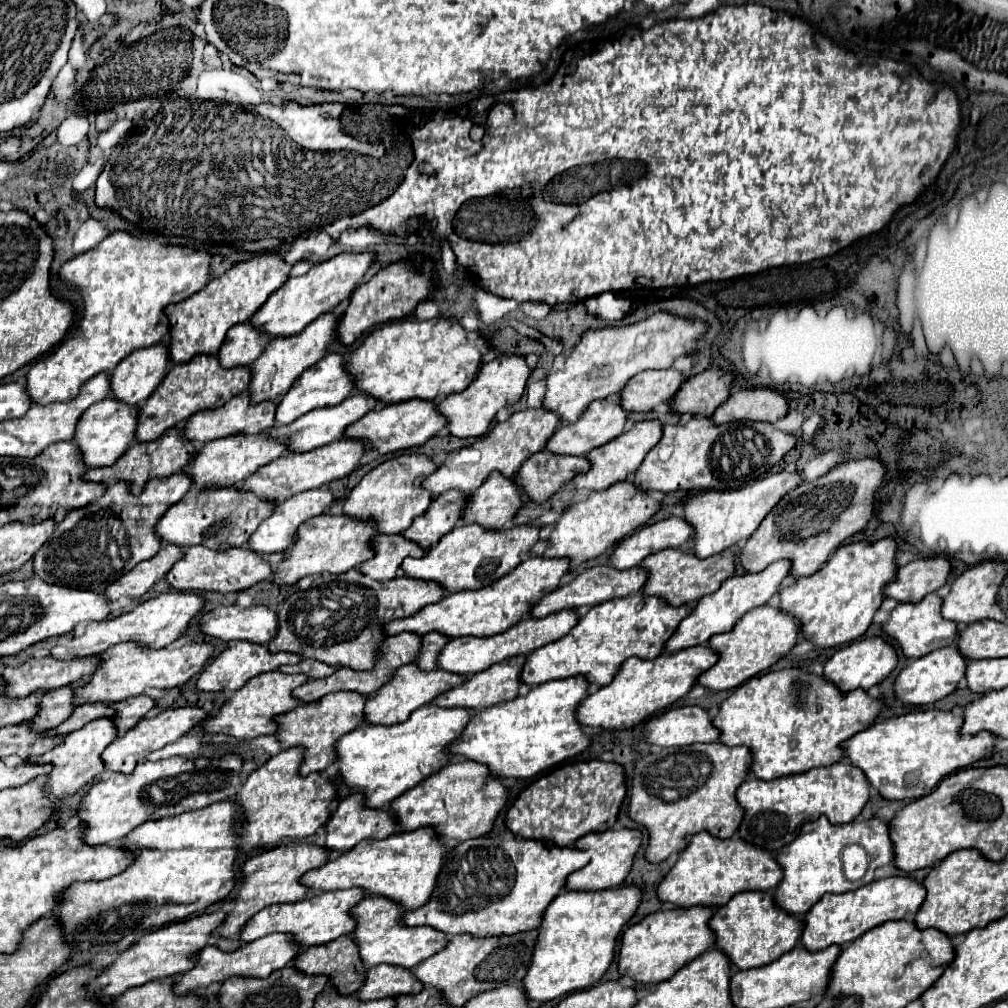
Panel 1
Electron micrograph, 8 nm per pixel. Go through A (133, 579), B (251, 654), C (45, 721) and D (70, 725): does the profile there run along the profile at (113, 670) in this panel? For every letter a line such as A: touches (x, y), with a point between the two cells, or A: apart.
A: apart
B: touches (203, 668)
C: touches (75, 694)
D: touches (94, 701)

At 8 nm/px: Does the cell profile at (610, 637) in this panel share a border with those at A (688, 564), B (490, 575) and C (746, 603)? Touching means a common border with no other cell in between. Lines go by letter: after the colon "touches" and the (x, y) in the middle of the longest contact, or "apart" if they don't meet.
A: touches (667, 600)
B: apart
C: touches (678, 626)

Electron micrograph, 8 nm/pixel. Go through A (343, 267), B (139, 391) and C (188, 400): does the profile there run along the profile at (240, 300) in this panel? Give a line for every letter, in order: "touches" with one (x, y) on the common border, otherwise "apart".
A: touches (267, 298)
B: touches (170, 352)
C: touches (194, 355)

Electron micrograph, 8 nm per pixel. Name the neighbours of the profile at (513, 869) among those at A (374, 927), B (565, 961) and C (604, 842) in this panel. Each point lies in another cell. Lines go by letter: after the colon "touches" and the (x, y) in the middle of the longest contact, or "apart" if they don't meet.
A: touches (423, 925)
B: touches (548, 907)
C: touches (579, 868)

